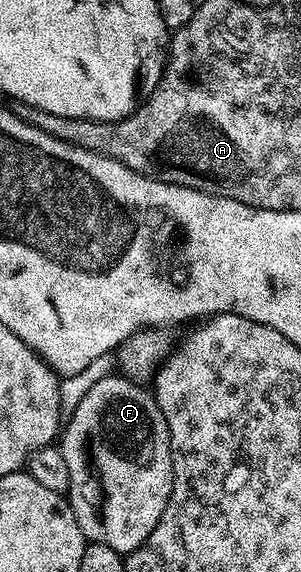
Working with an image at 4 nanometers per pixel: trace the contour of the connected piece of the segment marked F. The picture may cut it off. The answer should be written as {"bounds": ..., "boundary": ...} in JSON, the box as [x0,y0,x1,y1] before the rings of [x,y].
{"bounds":[58,375,172,555],"boundary":[[[109,375],[98,379],[98,383],[94,383],[94,387],[90,387],[90,391],[86,391],[86,395],[82,395],[82,399],[71,410],[72,418],[69,421],[67,418],[66,424],[58,437],[58,448],[62,459],[66,463],[66,471],[68,472],[68,492],[66,496],[68,505],[78,519],[78,527],[83,531],[89,542],[114,547],[114,551],[118,551],[121,555],[134,552],[151,535],[154,527],[162,519],[172,494],[172,448],[170,447],[172,435],[168,432],[168,424],[158,407],[155,396],[149,390],[147,393],[144,389],[147,388],[143,384],[129,381],[123,375]]]}

